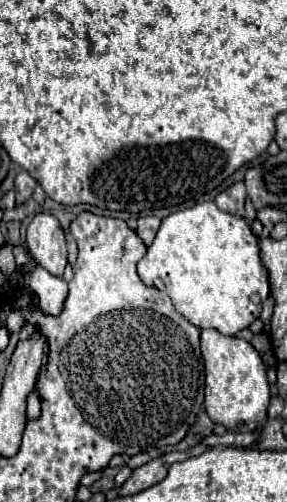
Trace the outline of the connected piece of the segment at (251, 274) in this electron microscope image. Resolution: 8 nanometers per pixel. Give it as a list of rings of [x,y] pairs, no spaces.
[[[203,201],[187,208],[178,209],[161,221],[155,241],[147,249],[145,257],[137,265],[141,281],[167,293],[175,309],[199,329],[217,329],[223,335],[237,335],[249,327],[261,313],[263,295],[269,295],[267,273],[261,265],[257,237],[243,217],[235,217],[221,211],[215,201]]]

